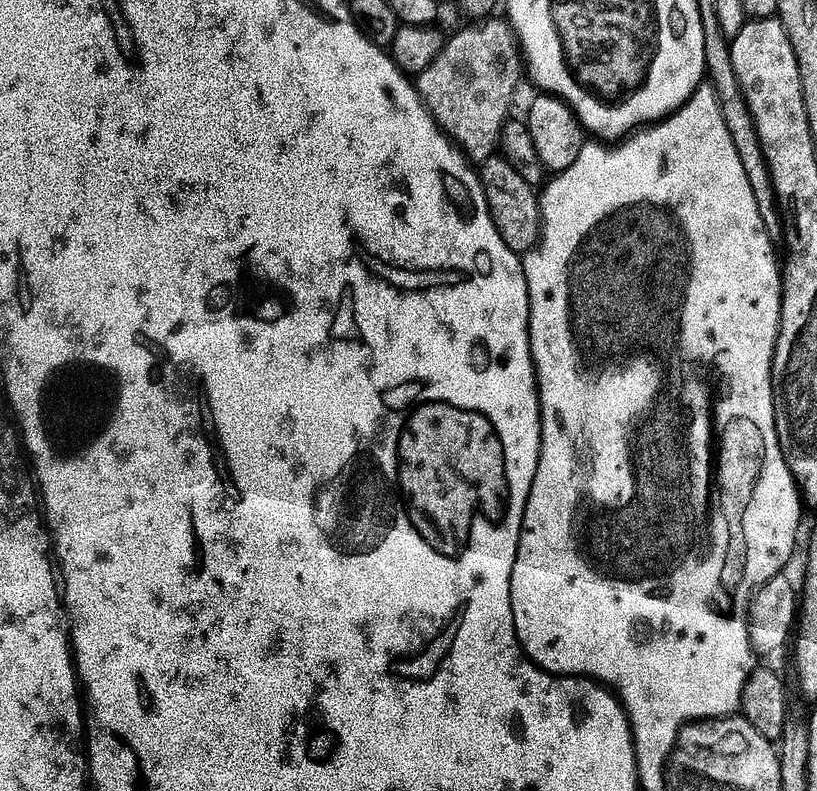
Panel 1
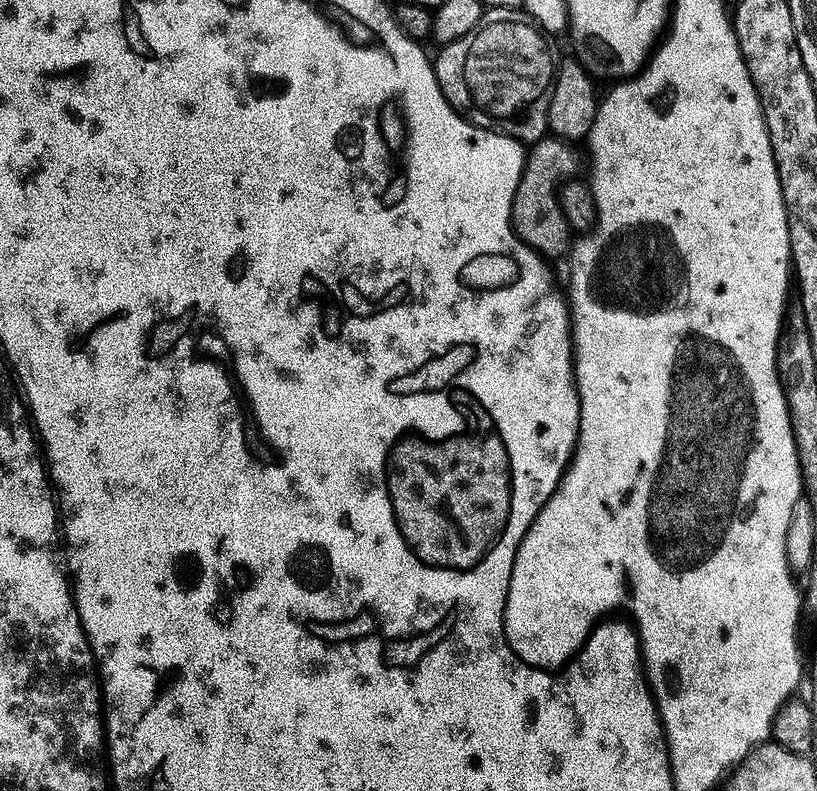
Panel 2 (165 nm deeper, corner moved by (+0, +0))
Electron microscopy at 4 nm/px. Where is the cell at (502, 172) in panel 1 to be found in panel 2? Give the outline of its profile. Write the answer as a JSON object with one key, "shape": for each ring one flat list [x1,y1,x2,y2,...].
{"shape":[[545,138,531,145,524,162,522,182,512,203,512,229,526,246,549,261,555,262,569,255,574,233,569,228,560,205,560,189,575,177,580,168,580,156,566,140]]}

